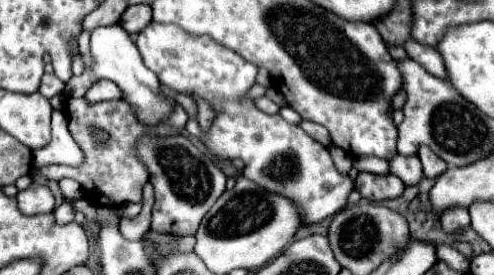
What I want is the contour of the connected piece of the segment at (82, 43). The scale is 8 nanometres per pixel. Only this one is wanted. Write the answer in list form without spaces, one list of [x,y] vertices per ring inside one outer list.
[[[82,32],[78,38],[78,48],[85,64],[85,69],[92,64],[92,57],[90,53],[90,33]]]

